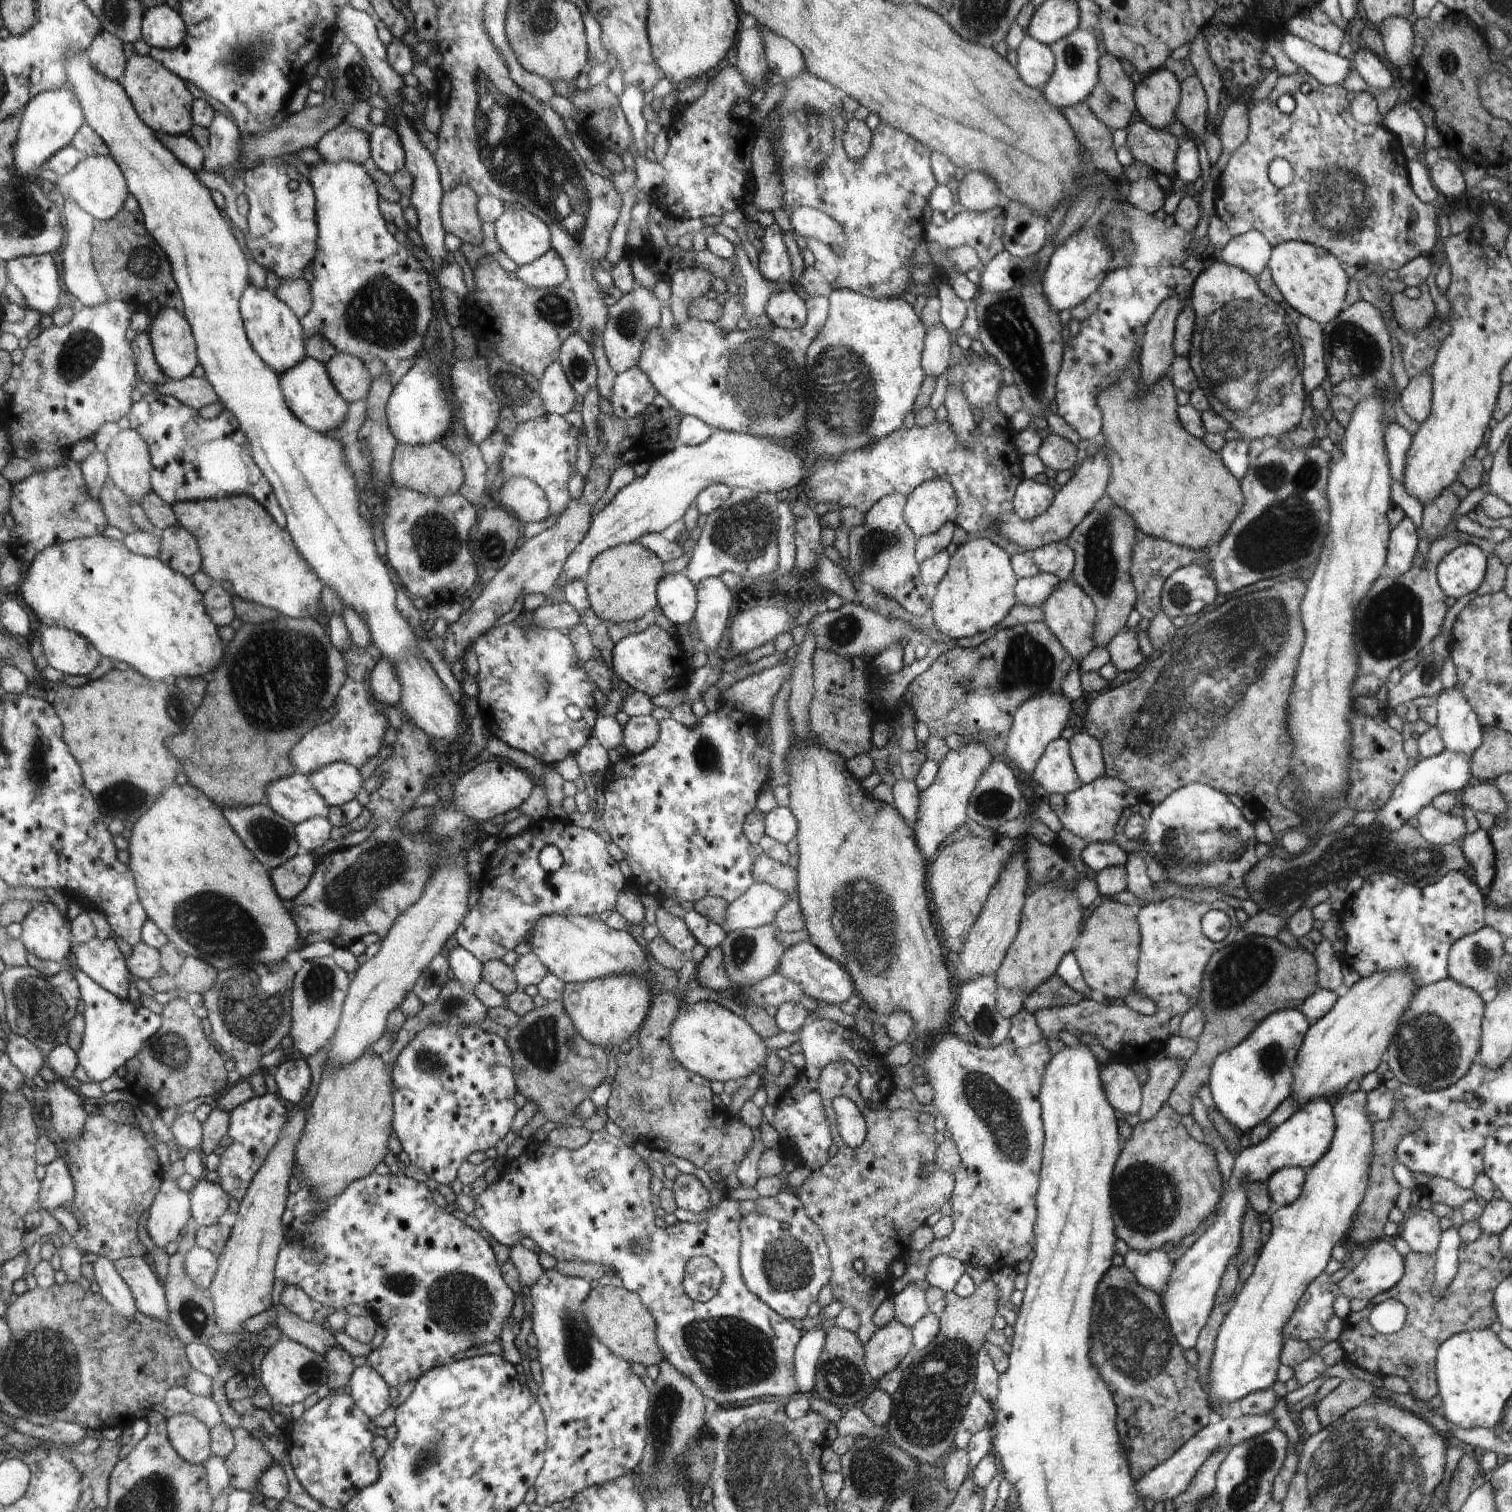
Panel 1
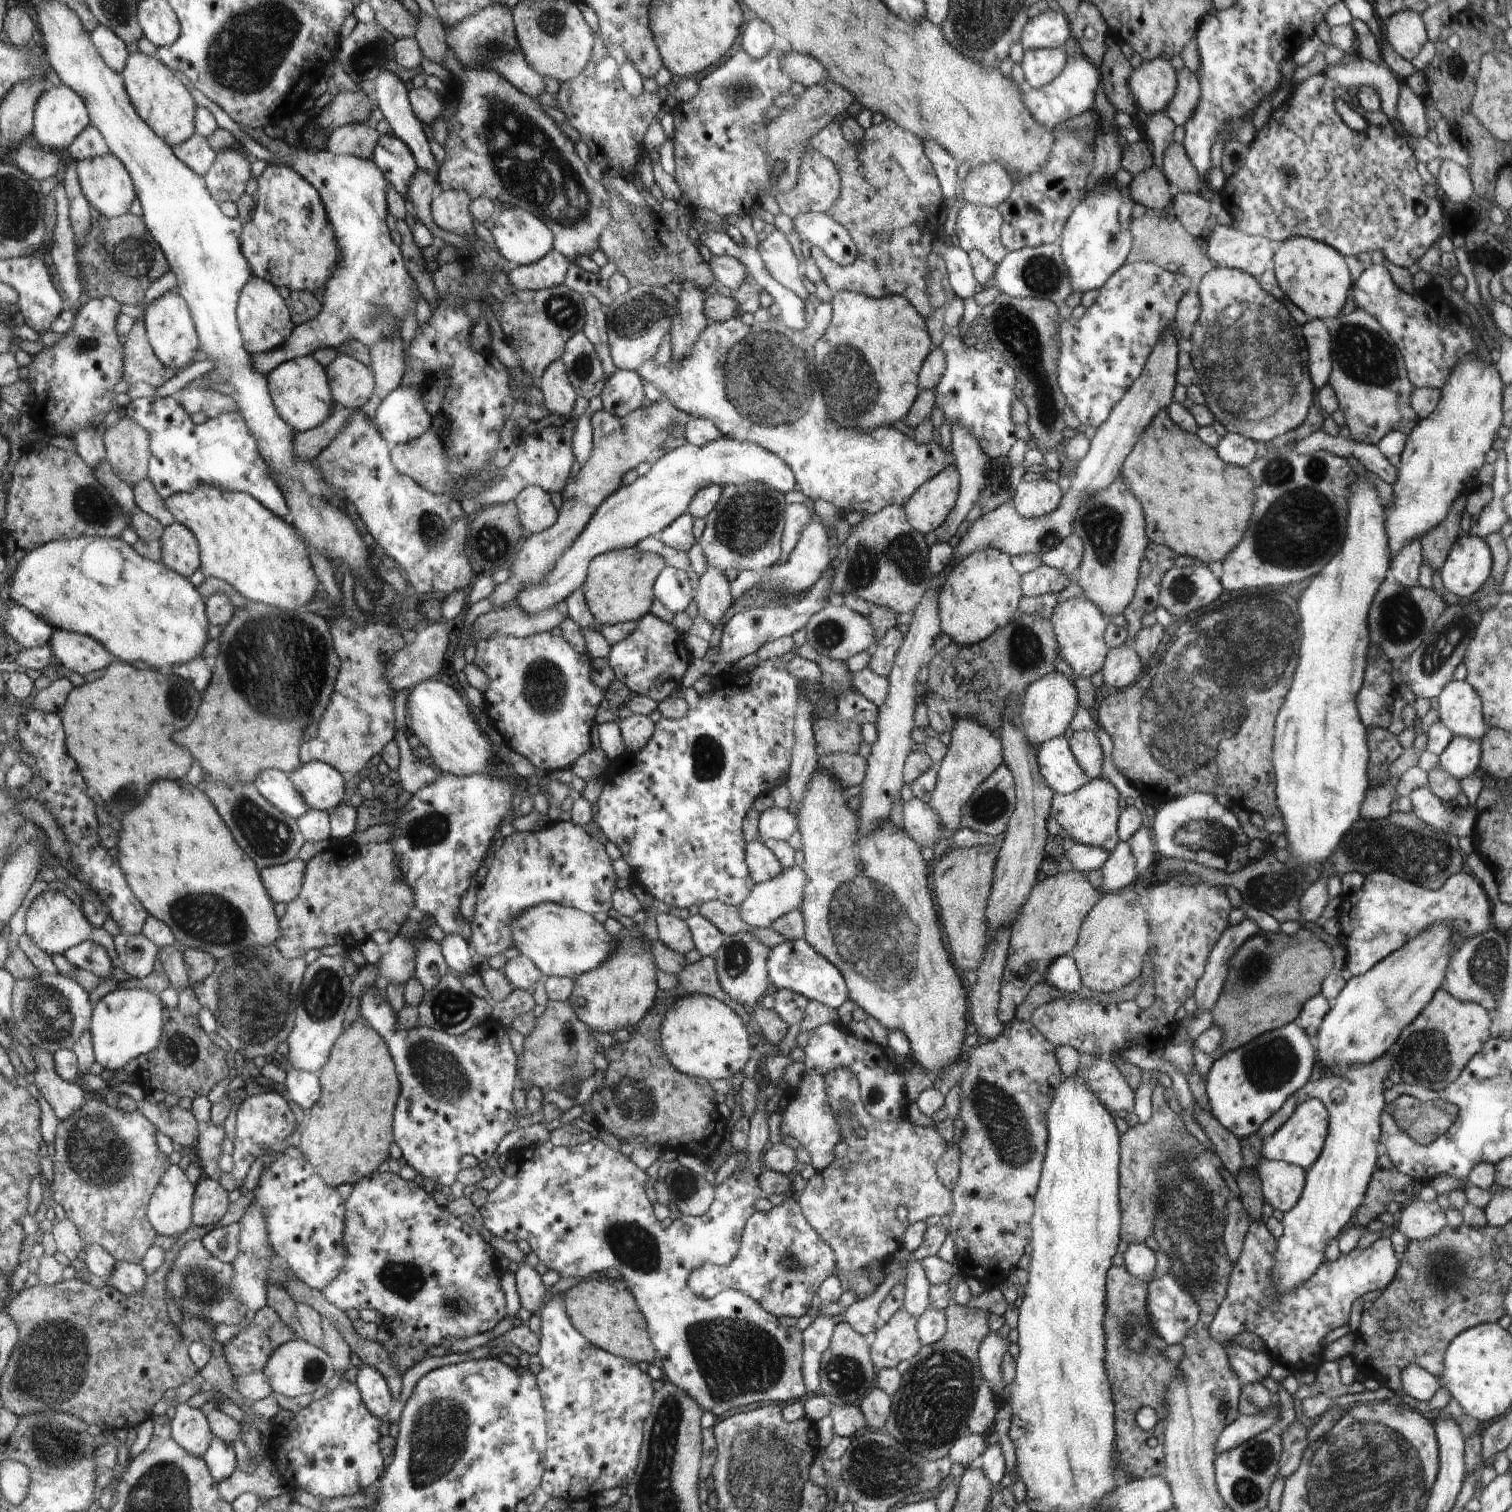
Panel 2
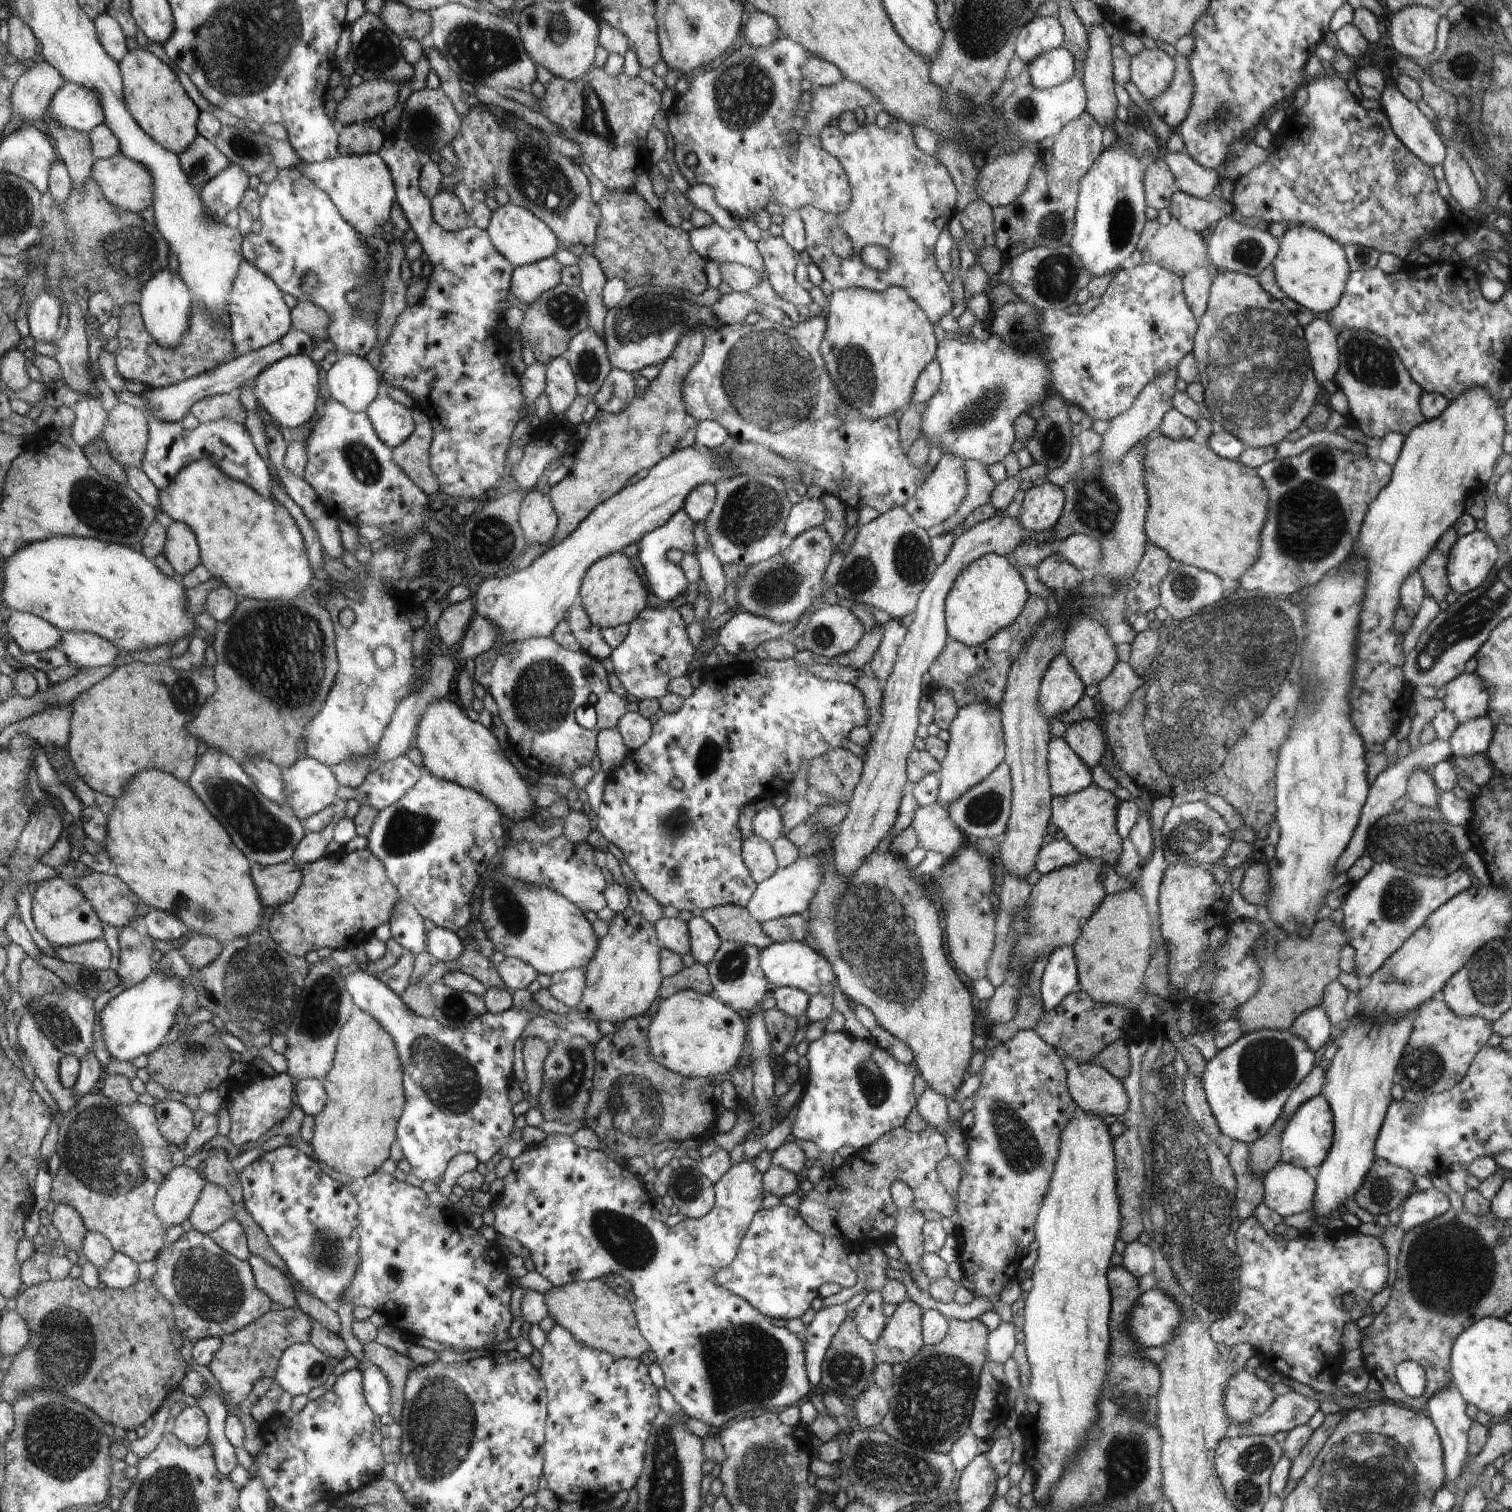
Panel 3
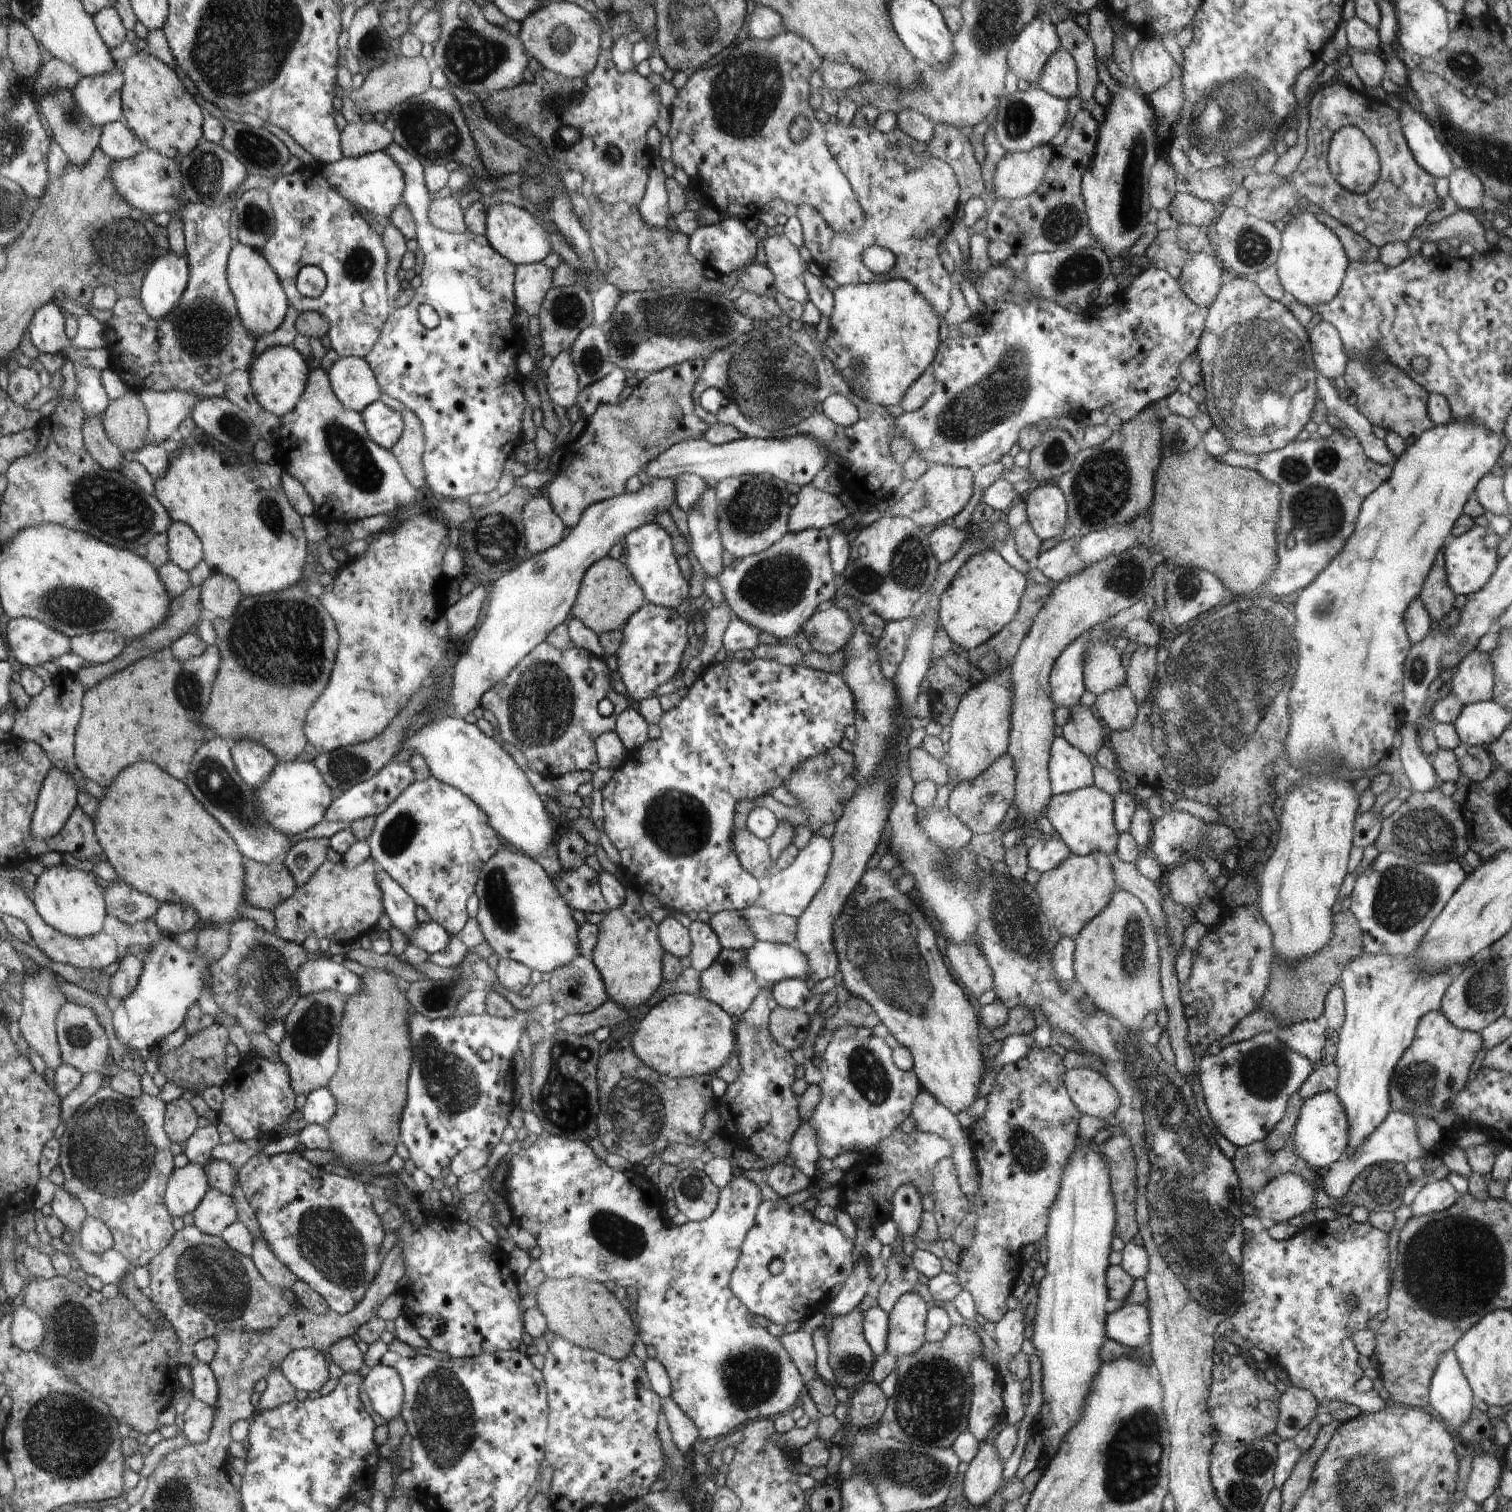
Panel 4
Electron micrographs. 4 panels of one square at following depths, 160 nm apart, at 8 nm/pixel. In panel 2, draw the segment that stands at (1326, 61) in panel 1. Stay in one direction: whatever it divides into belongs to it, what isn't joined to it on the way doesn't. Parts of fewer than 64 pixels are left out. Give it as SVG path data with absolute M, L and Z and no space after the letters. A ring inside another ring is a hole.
M1358 58L1355 62L1346 65L1331 65L1326 62L1324 74L1328 75L1340 86L1368 85L1374 87L1382 102L1383 113L1391 120L1397 118L1397 104L1400 84L1391 71L1391 68L1382 60Z

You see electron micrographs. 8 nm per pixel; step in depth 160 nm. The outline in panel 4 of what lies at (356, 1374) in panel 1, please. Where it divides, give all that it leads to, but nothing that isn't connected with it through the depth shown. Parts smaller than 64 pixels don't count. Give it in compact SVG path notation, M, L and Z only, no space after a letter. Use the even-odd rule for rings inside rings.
M380 1362L365 1370L362 1383L367 1390L374 1410L382 1418L391 1421L401 1414L405 1400L405 1389L397 1369Z

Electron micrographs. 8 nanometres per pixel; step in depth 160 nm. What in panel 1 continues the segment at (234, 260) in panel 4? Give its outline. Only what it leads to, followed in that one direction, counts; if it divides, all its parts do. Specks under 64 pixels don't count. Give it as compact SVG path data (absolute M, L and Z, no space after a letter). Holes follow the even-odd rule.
M250 284L250 292L242 296L242 316L246 316L246 331L253 349L278 376L296 368L307 358L304 326L293 310L272 294L272 290Z

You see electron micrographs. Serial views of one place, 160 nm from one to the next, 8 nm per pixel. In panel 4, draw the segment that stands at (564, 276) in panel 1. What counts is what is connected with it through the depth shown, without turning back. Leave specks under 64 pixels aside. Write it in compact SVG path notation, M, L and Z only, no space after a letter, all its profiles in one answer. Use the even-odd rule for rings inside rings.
M544 263L521 264L517 266L518 308L538 316L545 296L553 286L553 270Z

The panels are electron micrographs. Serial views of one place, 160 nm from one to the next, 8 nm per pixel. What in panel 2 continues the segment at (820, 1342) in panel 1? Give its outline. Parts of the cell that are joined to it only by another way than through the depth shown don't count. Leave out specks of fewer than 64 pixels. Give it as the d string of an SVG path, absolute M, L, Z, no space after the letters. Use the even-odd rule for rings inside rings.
M822 1315L804 1330L805 1356L801 1369L805 1373L806 1388L810 1389L812 1394L820 1391L821 1358L832 1342L836 1322L838 1320L834 1315Z

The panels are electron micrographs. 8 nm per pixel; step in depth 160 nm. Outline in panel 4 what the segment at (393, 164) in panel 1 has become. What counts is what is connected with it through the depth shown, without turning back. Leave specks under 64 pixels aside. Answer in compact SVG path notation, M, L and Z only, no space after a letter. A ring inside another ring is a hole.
M396 143L389 144L384 151L405 169L403 202L415 221L415 240L418 249L424 254L424 265L419 275L421 286L415 290L414 298L410 304L394 310L385 324L381 339L365 360L372 366L382 392L404 404L405 409L416 413L421 420L425 433L423 470L426 488L430 488L434 494L464 501L472 494L484 494L496 488L504 462L524 442L520 434L526 408L522 394L524 376L518 376L516 356L508 354L508 374L506 366L498 364L498 354L506 348L506 342L502 340L510 340L514 336L512 316L516 314L516 306L512 284L517 266L495 250L485 234L476 235L468 231L451 233L434 226L429 219L432 200L420 159ZM421 304L430 304L436 310L440 318L438 326L428 329L419 322L417 309Z

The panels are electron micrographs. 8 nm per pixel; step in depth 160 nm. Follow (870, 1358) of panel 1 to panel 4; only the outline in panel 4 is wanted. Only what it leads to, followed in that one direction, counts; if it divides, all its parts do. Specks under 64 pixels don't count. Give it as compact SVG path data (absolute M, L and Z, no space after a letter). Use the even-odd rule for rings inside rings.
M915 1290L910 1291L896 1302L889 1313L889 1339L886 1352L890 1356L913 1355L924 1346L924 1322L926 1302Z

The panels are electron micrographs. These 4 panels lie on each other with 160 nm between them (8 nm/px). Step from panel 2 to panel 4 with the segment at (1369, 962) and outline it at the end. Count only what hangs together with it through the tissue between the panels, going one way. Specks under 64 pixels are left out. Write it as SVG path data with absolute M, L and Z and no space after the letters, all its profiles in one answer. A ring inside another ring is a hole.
M1380 852L1378 858L1359 873L1356 887L1350 895L1352 916L1358 920L1358 928L1362 934L1363 951L1370 955L1406 957L1416 951L1416 946L1432 926L1436 916L1446 907L1450 896L1466 881L1467 875L1458 862L1442 864L1424 864L1402 858L1392 852Z

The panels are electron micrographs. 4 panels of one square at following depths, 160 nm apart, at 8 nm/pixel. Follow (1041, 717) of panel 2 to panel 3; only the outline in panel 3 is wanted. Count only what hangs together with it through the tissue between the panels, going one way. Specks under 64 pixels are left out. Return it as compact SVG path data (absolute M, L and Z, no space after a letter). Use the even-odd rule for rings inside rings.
M1058 655L1041 680L1040 708L1048 719L1060 718L1063 712L1071 709L1080 699L1084 698L1084 683L1078 676L1076 669L1072 666L1072 663L1066 655Z

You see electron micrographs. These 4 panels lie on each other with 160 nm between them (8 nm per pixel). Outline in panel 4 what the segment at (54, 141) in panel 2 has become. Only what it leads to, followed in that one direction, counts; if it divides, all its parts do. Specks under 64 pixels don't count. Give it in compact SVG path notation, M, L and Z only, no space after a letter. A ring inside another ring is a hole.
M117 62L113 71L84 77L74 88L82 110L97 124L105 127L126 117L123 99L125 90L124 62Z

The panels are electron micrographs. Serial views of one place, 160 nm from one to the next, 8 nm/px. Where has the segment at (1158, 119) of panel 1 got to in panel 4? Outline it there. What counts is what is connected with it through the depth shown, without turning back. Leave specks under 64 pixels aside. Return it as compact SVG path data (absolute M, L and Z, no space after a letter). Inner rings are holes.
M1159 36L1144 37L1134 48L1133 66L1136 87L1150 96L1170 81L1174 60Z

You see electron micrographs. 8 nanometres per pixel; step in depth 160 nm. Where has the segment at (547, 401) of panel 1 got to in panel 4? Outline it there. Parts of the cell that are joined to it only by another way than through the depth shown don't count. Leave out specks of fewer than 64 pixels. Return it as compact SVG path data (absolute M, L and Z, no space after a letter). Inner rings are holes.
M570 350L562 351L553 358L541 384L547 389L552 403L560 404L566 409L577 404L576 396L580 388Z

